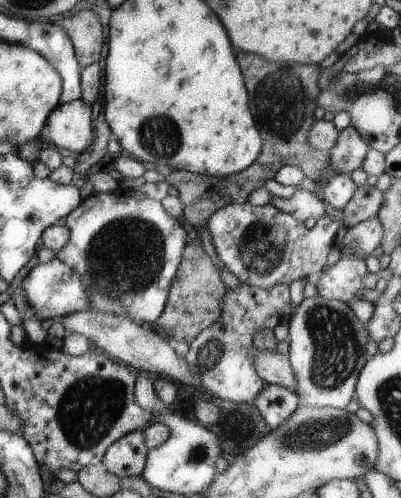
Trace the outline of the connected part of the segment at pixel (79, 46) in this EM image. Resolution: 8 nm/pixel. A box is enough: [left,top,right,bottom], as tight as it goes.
[60,9,104,68]

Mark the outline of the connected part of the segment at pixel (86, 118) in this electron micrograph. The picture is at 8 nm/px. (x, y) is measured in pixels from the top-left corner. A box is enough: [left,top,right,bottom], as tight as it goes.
[39,99,94,156]

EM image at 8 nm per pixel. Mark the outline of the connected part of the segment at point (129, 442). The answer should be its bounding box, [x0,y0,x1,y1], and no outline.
[101,430,148,479]

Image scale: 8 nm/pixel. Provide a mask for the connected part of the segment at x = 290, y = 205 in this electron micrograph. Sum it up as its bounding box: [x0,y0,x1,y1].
[269,189,327,222]

